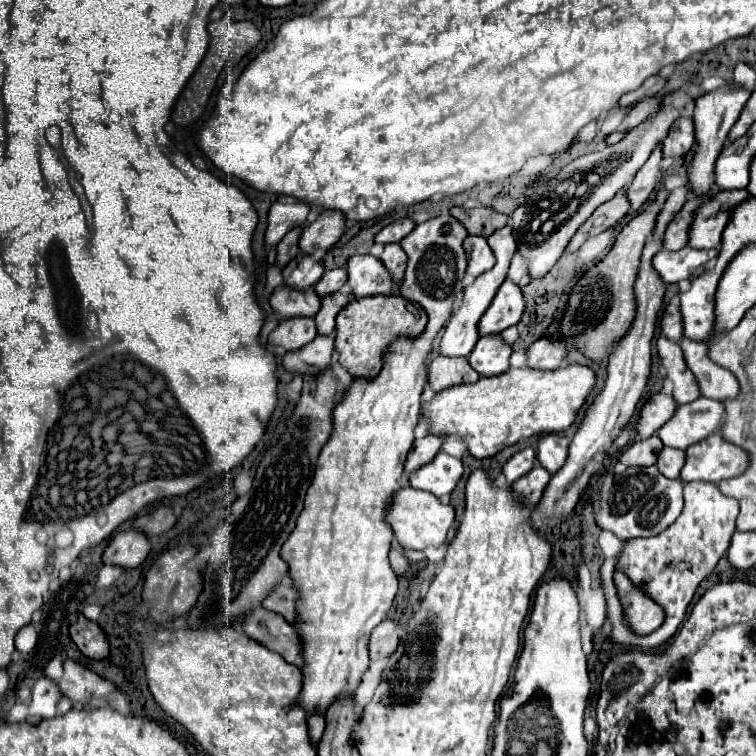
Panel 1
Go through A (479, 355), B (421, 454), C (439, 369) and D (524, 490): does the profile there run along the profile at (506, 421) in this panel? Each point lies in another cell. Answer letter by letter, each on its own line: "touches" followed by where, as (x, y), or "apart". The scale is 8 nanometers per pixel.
A: touches (494, 375)
B: touches (436, 435)
C: touches (459, 383)
D: apart

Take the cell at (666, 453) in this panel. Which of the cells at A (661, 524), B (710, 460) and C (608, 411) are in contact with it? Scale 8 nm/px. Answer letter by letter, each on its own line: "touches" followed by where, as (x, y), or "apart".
A: touches (665, 475)
B: touches (683, 464)
C: apart

